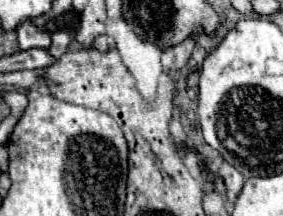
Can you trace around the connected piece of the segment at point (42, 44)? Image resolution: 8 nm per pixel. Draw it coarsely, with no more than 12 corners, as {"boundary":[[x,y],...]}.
{"boundary":[[33,22],[17,28],[21,50],[49,48],[51,34]]}

